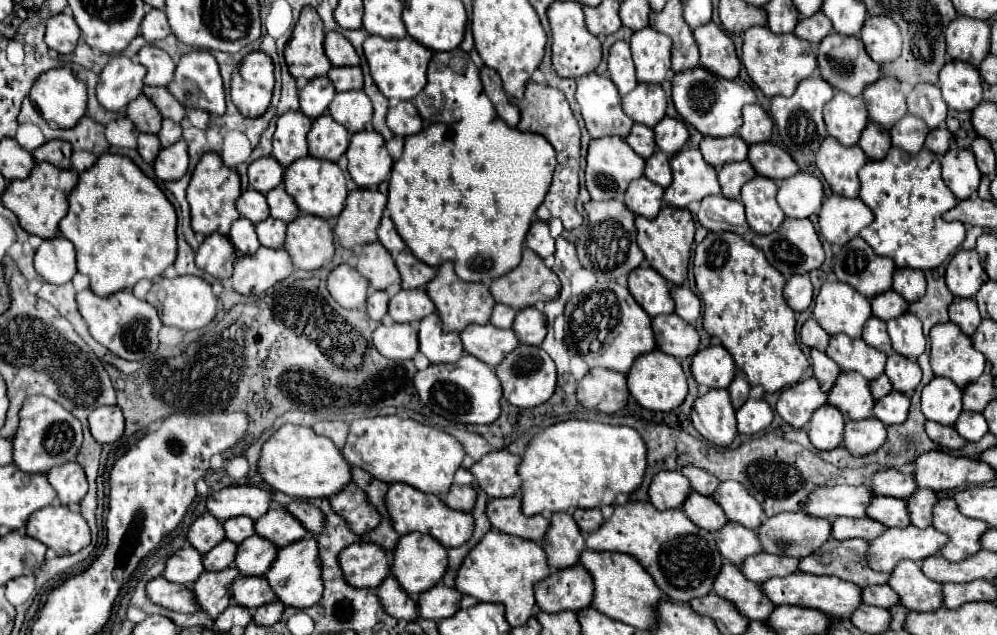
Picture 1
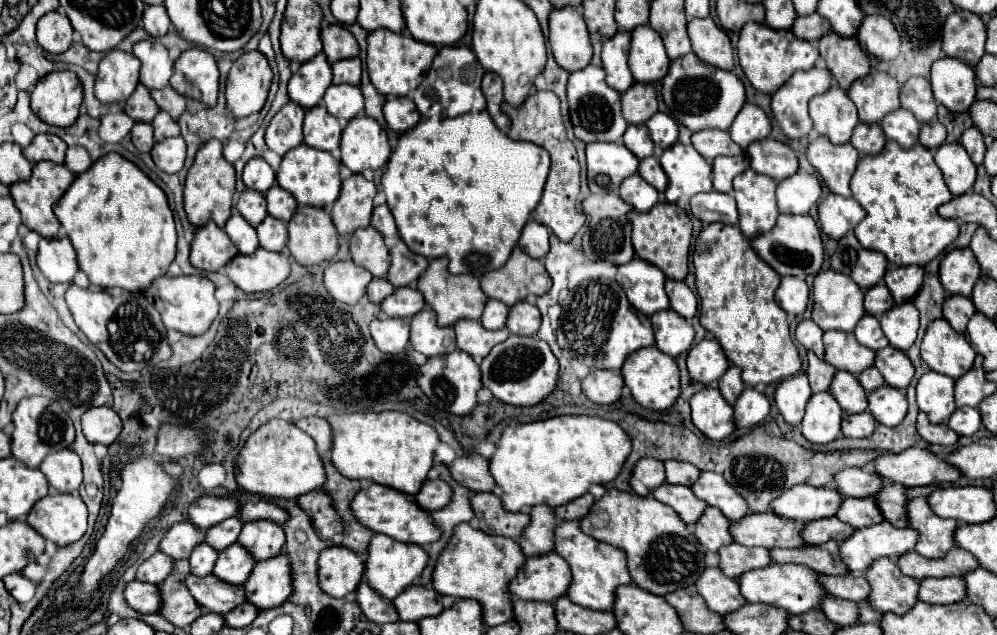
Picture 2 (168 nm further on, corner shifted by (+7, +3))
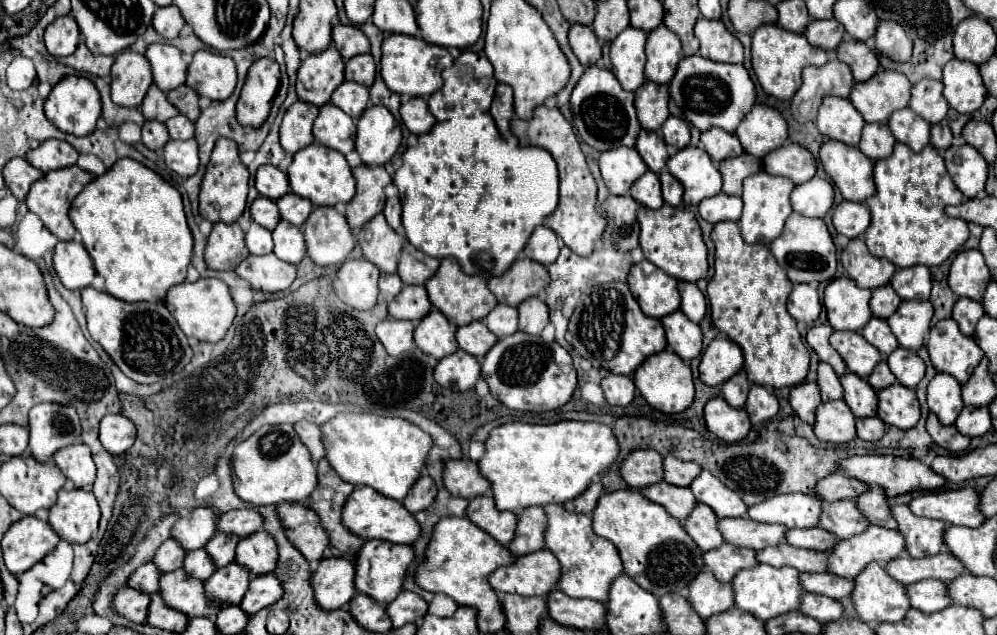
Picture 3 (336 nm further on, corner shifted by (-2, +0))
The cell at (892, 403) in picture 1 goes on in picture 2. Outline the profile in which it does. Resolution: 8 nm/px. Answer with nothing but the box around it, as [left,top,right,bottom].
[869,386,907,426]

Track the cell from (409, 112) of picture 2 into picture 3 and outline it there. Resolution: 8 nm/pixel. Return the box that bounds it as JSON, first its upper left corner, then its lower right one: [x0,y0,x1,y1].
[400,97,436,135]

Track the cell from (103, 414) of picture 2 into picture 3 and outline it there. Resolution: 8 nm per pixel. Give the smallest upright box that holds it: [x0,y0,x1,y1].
[100,413,136,455]

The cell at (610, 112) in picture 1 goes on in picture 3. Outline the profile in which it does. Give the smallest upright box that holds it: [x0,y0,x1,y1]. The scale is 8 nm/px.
[570,67,640,151]

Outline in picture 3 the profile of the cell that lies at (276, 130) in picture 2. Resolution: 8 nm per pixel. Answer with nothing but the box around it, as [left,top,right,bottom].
[280,101,318,153]

